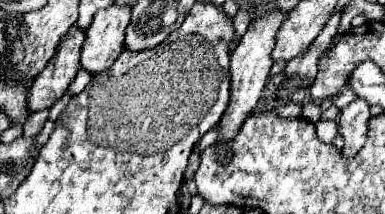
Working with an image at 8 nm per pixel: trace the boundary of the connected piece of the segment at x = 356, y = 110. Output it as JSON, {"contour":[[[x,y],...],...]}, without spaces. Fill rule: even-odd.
{"contour":[[[357,98],[353,104],[345,106],[339,114],[339,134],[345,138],[343,146],[343,158],[353,158],[365,144],[367,138],[367,120],[369,120],[369,104],[361,98]]]}

